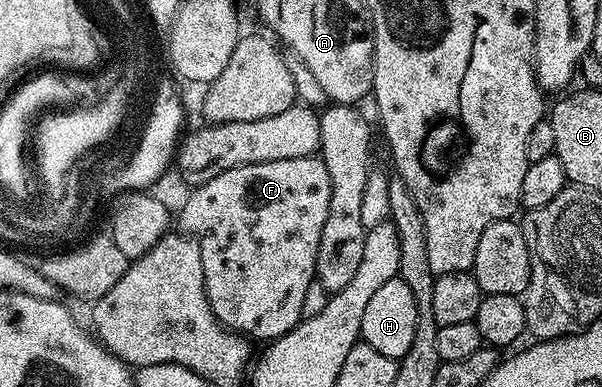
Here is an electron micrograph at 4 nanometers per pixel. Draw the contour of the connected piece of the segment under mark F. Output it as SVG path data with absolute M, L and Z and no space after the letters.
M313 155L310 157L299 157L298 159L278 159L274 163L250 163L242 167L230 167L230 171L222 171L222 175L214 175L214 179L210 179L206 183L195 186L191 190L192 193L184 201L184 206L180 209L180 217L178 213L178 225L185 234L195 235L200 243L200 250L202 251L202 275L204 276L204 286L206 287L206 299L210 303L210 311L222 322L225 329L232 330L233 333L240 334L241 337L247 337L253 342L264 341L263 343L271 343L277 337L286 335L297 323L302 319L302 302L306 296L306 291L310 287L310 283L316 280L316 260L318 259L318 239L322 239L322 223L326 223L326 215L330 211L330 175L326 173L326 167L319 156Z

